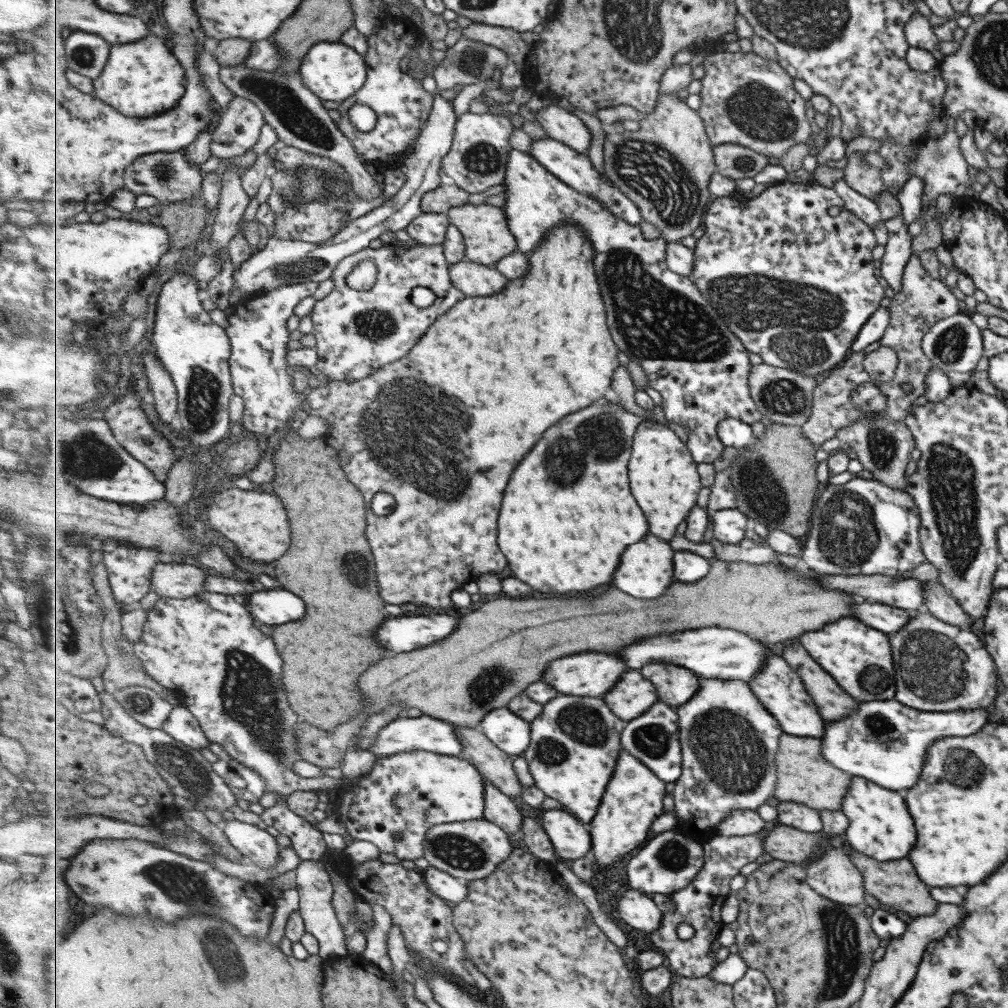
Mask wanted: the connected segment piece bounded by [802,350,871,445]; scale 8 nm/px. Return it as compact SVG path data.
M863 351L853 353L849 356L849 360L845 360L841 364L841 368L832 368L832 371L825 374L825 378L821 384L817 385L816 391L813 392L813 412L808 422L802 427L804 435L813 441L813 444L823 444L825 440L831 440L836 436L837 430L844 426L852 425L855 421L864 419L864 414L855 408L849 396L853 390L857 389L859 384L871 382L870 376L864 371L862 360L864 357Z

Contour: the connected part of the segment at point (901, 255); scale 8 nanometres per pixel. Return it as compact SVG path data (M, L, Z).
M899 212L891 218L884 220L887 230L887 243L884 245L884 254L881 256L879 276L885 285L893 292L901 288L901 275L911 254L912 236L906 229L902 214Z

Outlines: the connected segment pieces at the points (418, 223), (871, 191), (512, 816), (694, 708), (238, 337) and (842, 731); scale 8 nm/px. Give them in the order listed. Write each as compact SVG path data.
M424 212L406 230L418 245L443 245L447 239L448 226L451 224L448 213Z
M852 153L847 156L842 180L851 190L874 201L877 193L883 190L883 182L877 174L877 168L868 166L865 159L861 158L859 154Z
M486 779L485 786L485 819L494 822L509 834L522 830L523 814L513 802L513 798L509 798L507 793L497 788L497 785L494 785L489 779Z
M708 679L701 680L700 690L697 691L697 696L694 696L688 703L682 704L676 708L680 717L680 741L683 745L683 764L681 778L674 783L677 786L675 790L675 804L677 804L677 816L680 817L681 823L677 827L680 831L683 831L688 837L698 840L700 843L707 843L709 839L719 835L716 826L722 823L733 811L736 810L752 810L755 811L759 806L767 804L767 800L774 796L777 786L777 763L776 756L780 747L780 737L785 734L781 723L777 721L777 718L772 715L771 712L765 708L765 705L757 698L755 692L753 692L752 685L742 680L719 680Z
M317 281L282 284L247 303L230 306L226 312L229 324L225 329L232 342L232 383L234 392L244 402L242 425L258 436L273 436L303 406L304 395L295 393L291 387L293 368L287 364L287 342L291 340L287 318L291 318L298 304L313 296L317 288Z
M894 698L891 700L870 700L860 702L845 720L826 722L825 732L821 736L823 757L835 768L849 773L852 777L861 777L887 790L903 794L911 788L919 776L921 765L926 753L926 748L934 740L945 736L968 736L979 731L987 723L985 709L949 712L921 712L914 708L906 707Z

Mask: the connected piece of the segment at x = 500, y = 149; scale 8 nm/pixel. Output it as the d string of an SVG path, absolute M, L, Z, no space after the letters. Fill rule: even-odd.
M466 112L458 118L451 151L442 160L442 170L456 185L471 194L481 194L493 186L503 185L508 172L511 134L515 130L509 118L495 114Z

